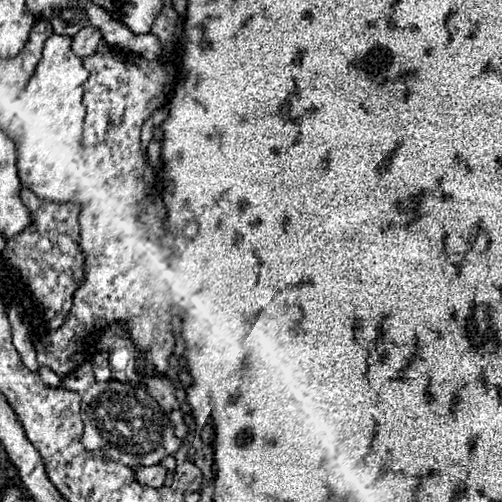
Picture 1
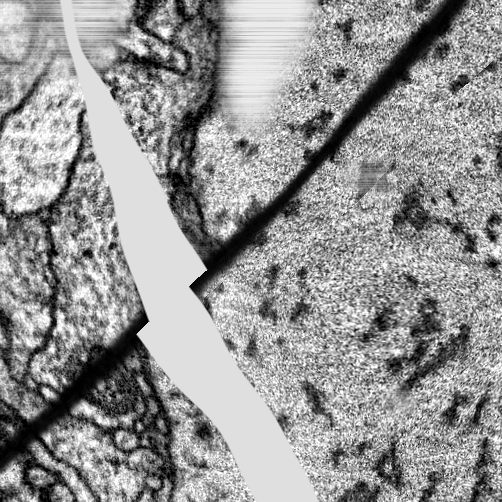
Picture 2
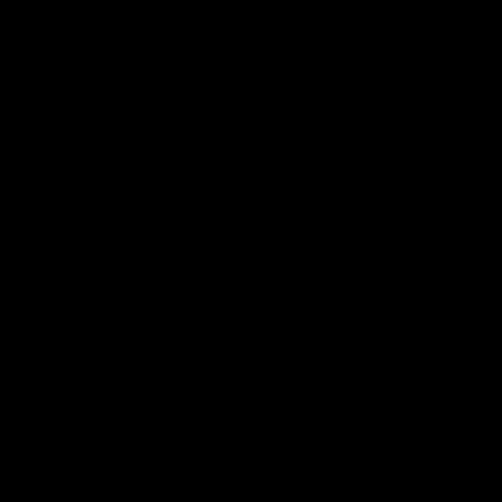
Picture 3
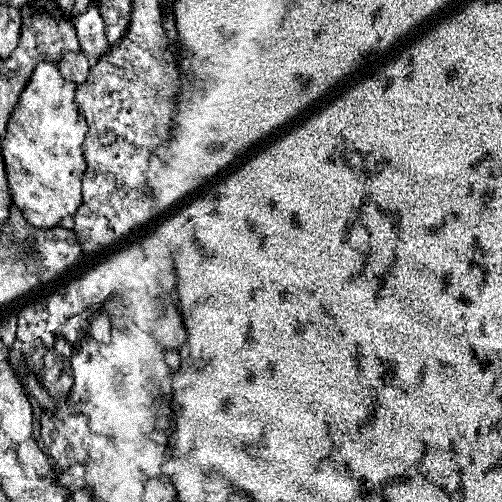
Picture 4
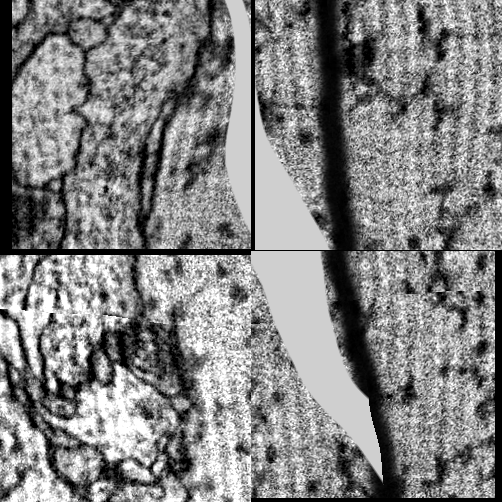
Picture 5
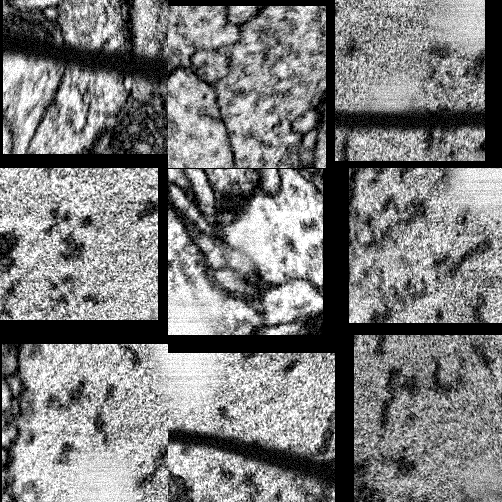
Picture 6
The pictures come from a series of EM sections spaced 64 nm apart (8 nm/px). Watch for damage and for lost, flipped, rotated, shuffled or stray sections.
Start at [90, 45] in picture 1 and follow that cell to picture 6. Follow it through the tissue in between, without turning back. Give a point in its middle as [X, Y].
[209, 65]

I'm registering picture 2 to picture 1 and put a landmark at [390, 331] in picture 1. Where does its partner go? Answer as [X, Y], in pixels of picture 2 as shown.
[436, 313]

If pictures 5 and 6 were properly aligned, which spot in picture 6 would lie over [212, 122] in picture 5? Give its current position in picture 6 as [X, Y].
[379, 292]

